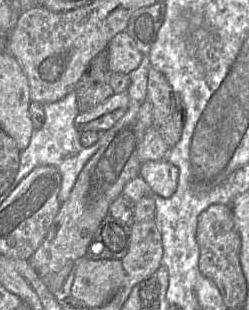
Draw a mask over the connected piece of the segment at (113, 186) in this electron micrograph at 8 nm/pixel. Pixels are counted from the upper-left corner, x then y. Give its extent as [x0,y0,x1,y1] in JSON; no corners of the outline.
[28,120,146,279]

